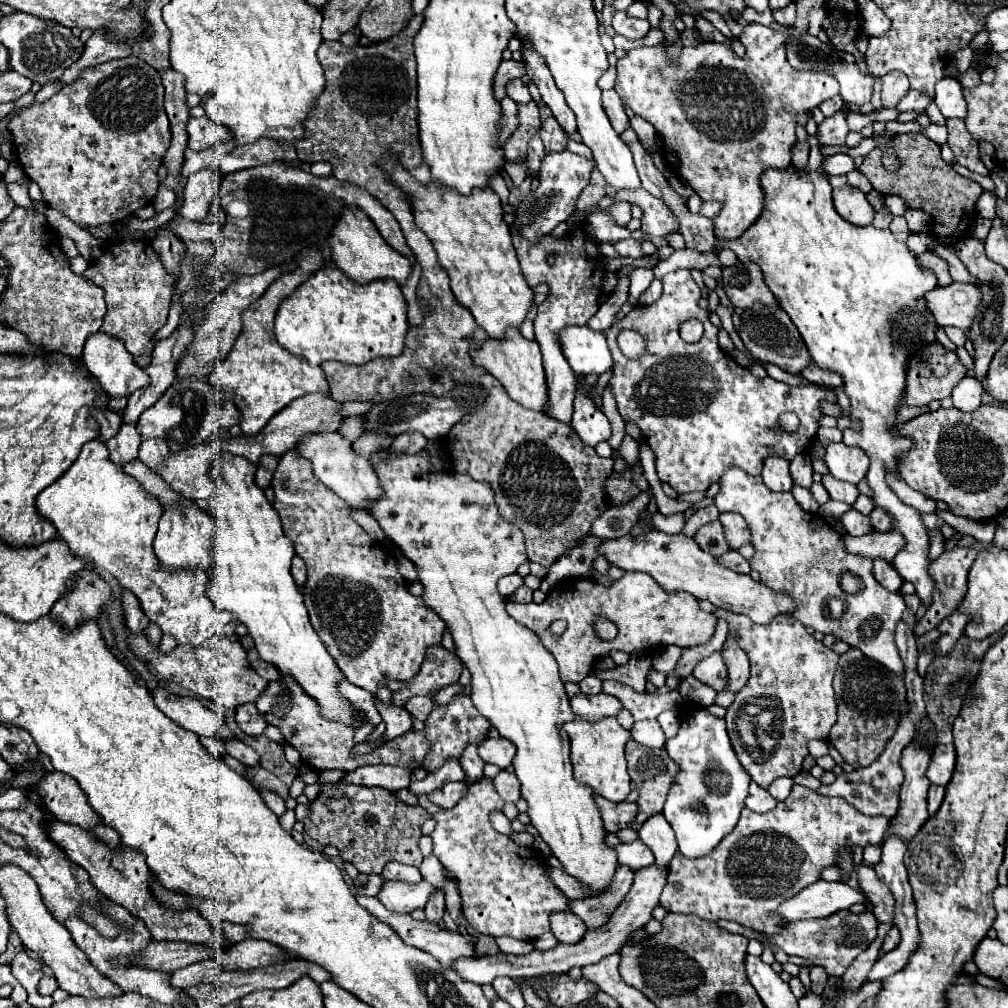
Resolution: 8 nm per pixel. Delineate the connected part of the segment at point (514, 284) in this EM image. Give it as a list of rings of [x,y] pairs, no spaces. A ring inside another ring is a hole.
[[[387,154],[379,166],[383,166],[391,182],[411,198],[415,224],[431,240],[439,264],[451,278],[451,290],[459,304],[471,310],[475,322],[487,330],[491,338],[503,338],[509,326],[519,328],[533,304],[533,290],[521,274],[499,196],[489,186],[487,190],[475,190],[475,194],[469,194],[467,198],[455,194],[455,190],[435,186],[435,180],[423,186],[421,182],[415,182],[391,154]]]

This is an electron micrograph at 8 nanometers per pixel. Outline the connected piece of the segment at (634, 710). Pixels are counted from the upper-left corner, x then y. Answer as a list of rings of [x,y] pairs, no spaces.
[[[603,680],[603,692],[615,696],[633,714],[635,722],[657,718],[661,712],[679,709],[683,705],[683,698],[679,692],[641,694],[635,692],[631,686],[625,686],[615,680]]]

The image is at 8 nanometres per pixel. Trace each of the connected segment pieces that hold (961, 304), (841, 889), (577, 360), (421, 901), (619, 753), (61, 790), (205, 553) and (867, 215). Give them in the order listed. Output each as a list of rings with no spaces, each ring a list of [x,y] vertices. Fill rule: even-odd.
[[[953,282],[947,288],[935,288],[925,294],[927,310],[931,310],[935,324],[957,326],[961,330],[971,328],[977,308],[981,304],[981,292],[973,284]]]
[[[819,880],[819,882],[803,888],[791,900],[783,902],[775,914],[779,914],[785,922],[827,918],[857,902],[859,904],[867,902],[867,898],[861,890],[853,890],[849,884],[843,884],[843,882]]]
[[[569,326],[559,336],[559,344],[575,374],[603,374],[613,364],[605,336],[587,326]]]
[[[383,882],[383,890],[379,890],[377,898],[393,912],[413,912],[415,908],[425,908],[429,896],[433,894],[433,886],[429,882],[407,884],[407,882]]]
[[[603,718],[599,722],[585,722],[575,720],[563,726],[565,732],[571,738],[571,762],[575,770],[575,780],[579,784],[591,786],[595,794],[611,800],[611,802],[623,802],[631,792],[631,780],[627,774],[627,762],[625,762],[625,744],[631,738],[625,728],[617,724],[615,718]]]
[[[47,772],[43,782],[33,786],[41,796],[45,808],[61,822],[81,826],[85,830],[101,824],[99,814],[87,804],[87,796],[81,792],[71,776],[61,772]]]
[[[193,500],[183,510],[165,510],[159,520],[159,530],[155,536],[155,554],[163,568],[213,568],[213,554],[211,554],[211,540],[215,534],[215,522],[211,514],[199,508]]]
[[[831,176],[829,182],[833,186],[835,210],[839,212],[841,218],[845,218],[847,222],[851,222],[855,226],[867,226],[873,222],[875,210],[867,202],[867,198],[861,190],[853,188],[845,176]]]

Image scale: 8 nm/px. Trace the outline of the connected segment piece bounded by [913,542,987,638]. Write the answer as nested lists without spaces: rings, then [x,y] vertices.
[[[975,542],[973,548],[957,546],[957,548],[953,548],[953,550],[943,552],[937,560],[933,560],[933,562],[929,564],[929,576],[935,580],[935,590],[937,590],[937,592],[933,592],[933,602],[931,602],[929,610],[925,612],[925,616],[915,624],[915,630],[913,630],[915,638],[919,638],[919,636],[923,636],[925,632],[933,630],[943,618],[947,618],[947,616],[957,608],[959,600],[961,600],[963,594],[967,592],[967,574],[969,574],[971,562],[973,562],[975,556],[977,556],[981,550],[985,550],[985,548],[987,548],[987,544],[983,544],[983,542]]]

